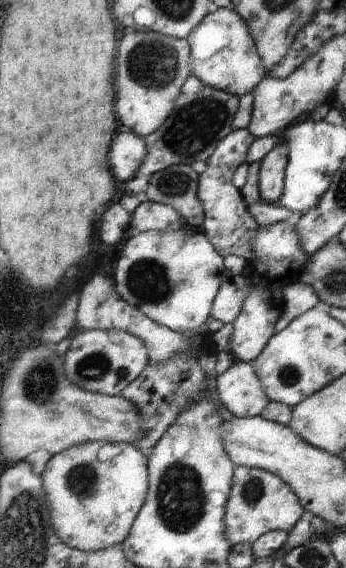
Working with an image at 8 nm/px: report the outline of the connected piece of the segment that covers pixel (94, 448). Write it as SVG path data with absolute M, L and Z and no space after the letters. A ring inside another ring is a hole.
M91 441L53 455L41 476L57 538L72 549L89 552L121 545L147 496L147 465L147 455L131 443Z

